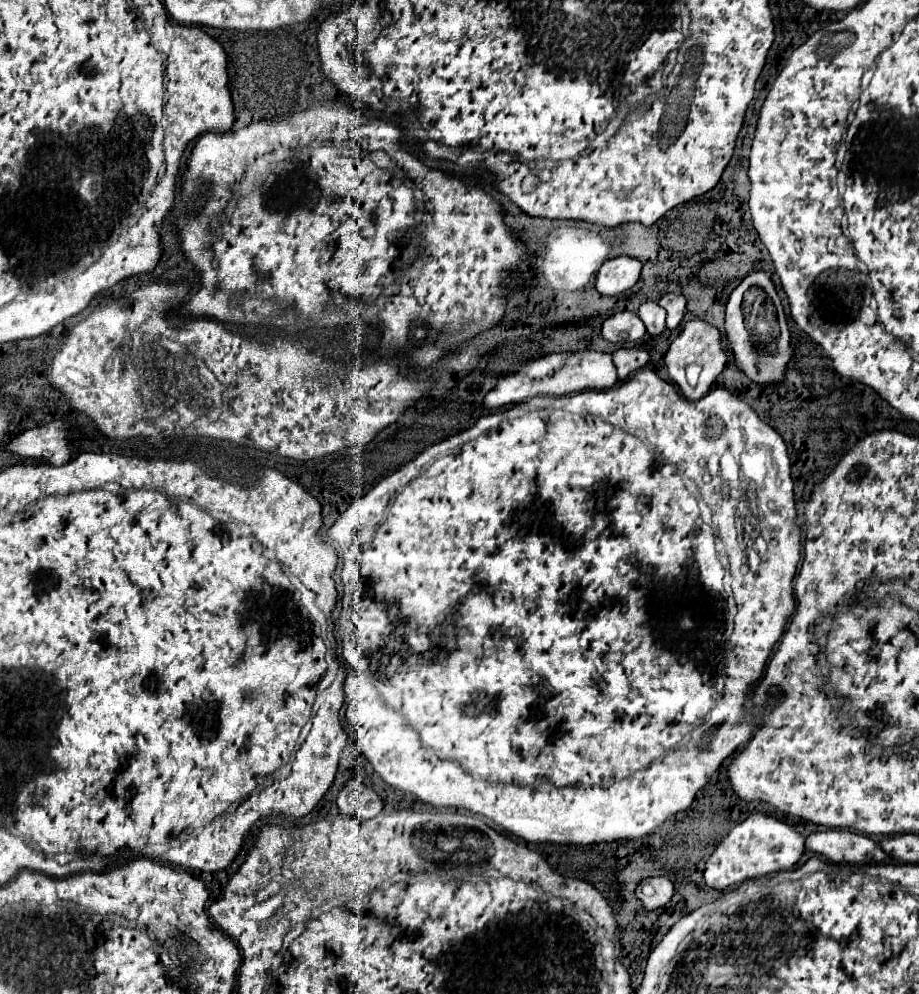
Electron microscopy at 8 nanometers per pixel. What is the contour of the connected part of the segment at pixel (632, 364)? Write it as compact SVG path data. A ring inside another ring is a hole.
M618 347L618 349L612 353L612 359L614 359L616 371L618 371L618 379L624 381L624 379L630 377L636 369L644 367L644 365L650 361L650 355L648 355L644 349L638 349L638 347L632 347L632 349Z

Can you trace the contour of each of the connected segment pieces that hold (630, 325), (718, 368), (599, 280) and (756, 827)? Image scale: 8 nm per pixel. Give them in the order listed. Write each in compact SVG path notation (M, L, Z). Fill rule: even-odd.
M632 311L614 313L602 323L602 337L610 343L624 343L624 341L636 341L646 333L644 323L640 317Z
M702 319L686 321L684 327L682 327L682 331L678 333L678 337L670 343L670 347L666 351L666 357L664 357L664 363L666 363L666 369L668 369L668 377L680 389L680 393L686 399L692 399L692 401L700 399L702 395L708 393L708 389L712 387L712 383L716 381L716 377L726 367L726 361L728 361L728 353L722 347L722 333L714 325L710 325L708 321L702 321ZM692 363L702 369L700 371L700 379L698 379L696 385L690 385L686 381L686 367L692 365Z
M626 255L608 259L596 275L596 289L604 295L622 293L638 281L640 269L642 269L642 263Z
M752 813L720 841L716 851L708 857L704 881L708 887L722 891L730 885L742 883L752 877L764 877L776 871L788 871L798 863L802 853L804 853L804 837L800 833L796 833L792 827L774 817Z

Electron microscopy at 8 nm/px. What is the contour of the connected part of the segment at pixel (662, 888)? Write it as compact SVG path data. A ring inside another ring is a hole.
M648 877L638 885L638 899L646 909L658 909L672 899L674 885L668 877Z

